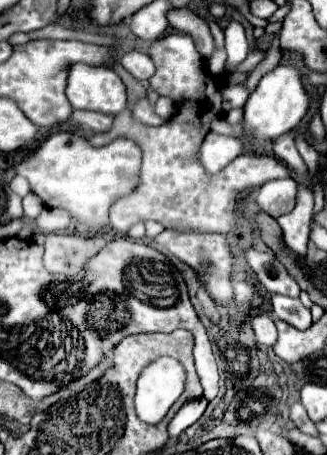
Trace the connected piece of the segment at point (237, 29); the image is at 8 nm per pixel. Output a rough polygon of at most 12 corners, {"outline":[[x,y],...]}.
{"outline":[[231,21],[225,27],[227,67],[249,53],[245,31]]}

